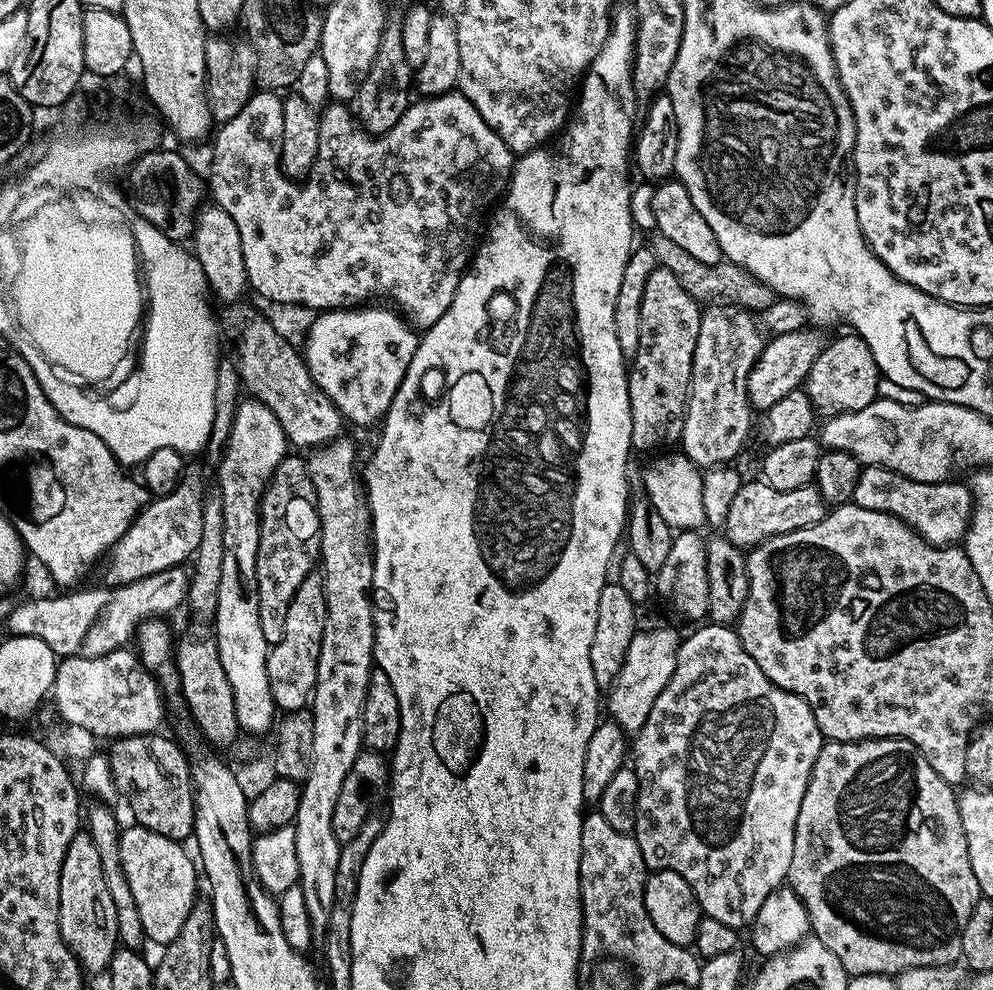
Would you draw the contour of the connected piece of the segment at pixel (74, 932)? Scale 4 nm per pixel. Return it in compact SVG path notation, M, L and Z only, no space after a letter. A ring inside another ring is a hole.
M86 830L76 832L74 838L70 838L70 846L66 846L58 890L58 922L66 946L76 955L85 973L103 973L118 947L118 922L98 846L94 846L94 838L90 838Z

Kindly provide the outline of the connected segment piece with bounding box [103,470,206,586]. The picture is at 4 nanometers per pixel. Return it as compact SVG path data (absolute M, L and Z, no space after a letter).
M192 470L185 471L180 477L173 492L167 492L165 496L157 496L151 502L145 503L139 514L132 519L132 525L125 528L118 542L112 547L110 555L107 557L108 569L104 572L103 583L108 586L123 585L132 583L135 580L149 578L158 571L170 570L172 567L178 567L185 562L191 561L198 550L198 541L202 539L202 510L206 499L204 492L204 480L198 473Z

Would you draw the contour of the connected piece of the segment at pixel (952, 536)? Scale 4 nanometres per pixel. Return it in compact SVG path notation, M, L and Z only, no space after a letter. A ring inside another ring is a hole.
M878 464L861 467L858 486L854 486L851 503L866 510L878 510L898 518L910 525L928 544L937 546L956 546L963 541L972 520L974 497L967 483L931 484L914 482L902 474Z

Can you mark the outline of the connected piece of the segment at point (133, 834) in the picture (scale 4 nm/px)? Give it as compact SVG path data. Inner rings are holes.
M139 826L125 827L120 833L118 842L118 858L122 858L122 870L126 874L126 882L130 882L130 894L134 894L134 903L138 906L138 918L142 918L142 930L149 941L159 946L171 943L178 936L182 924L190 910L196 904L196 876L198 880L198 864L195 859L188 857L183 843L171 840L154 830Z

